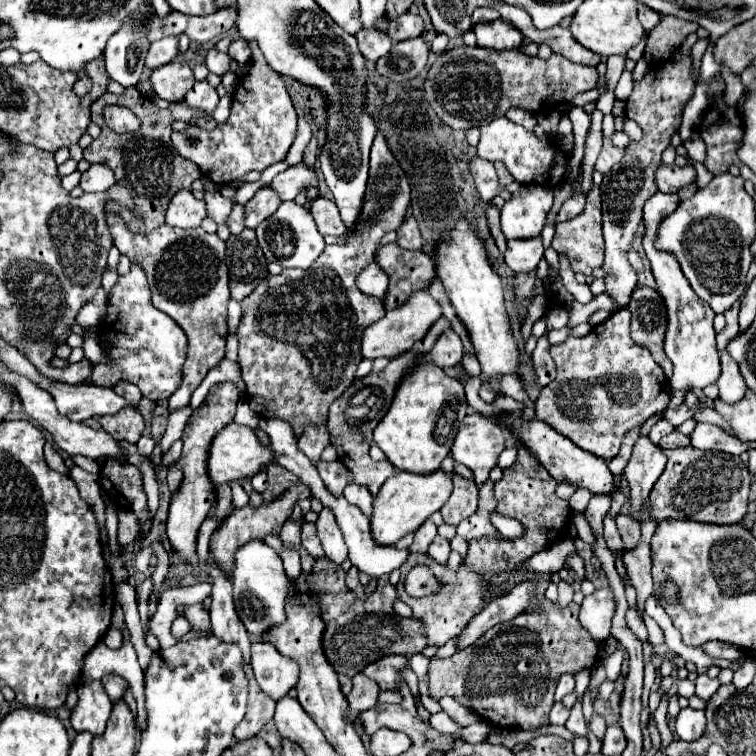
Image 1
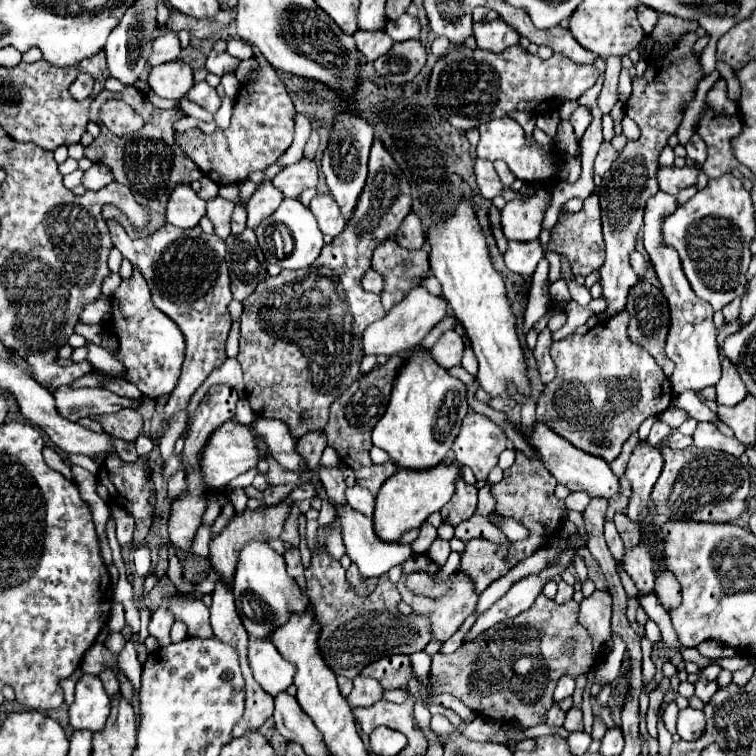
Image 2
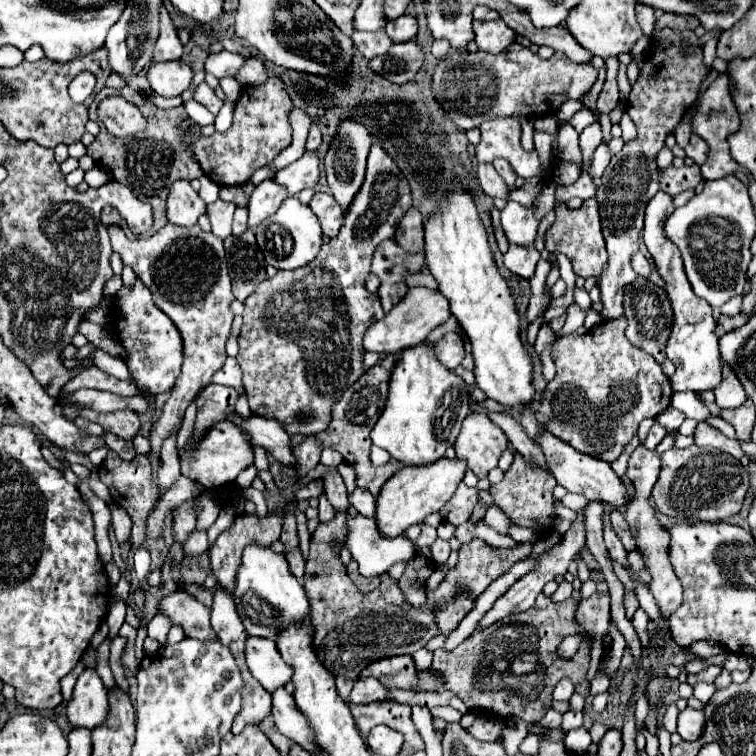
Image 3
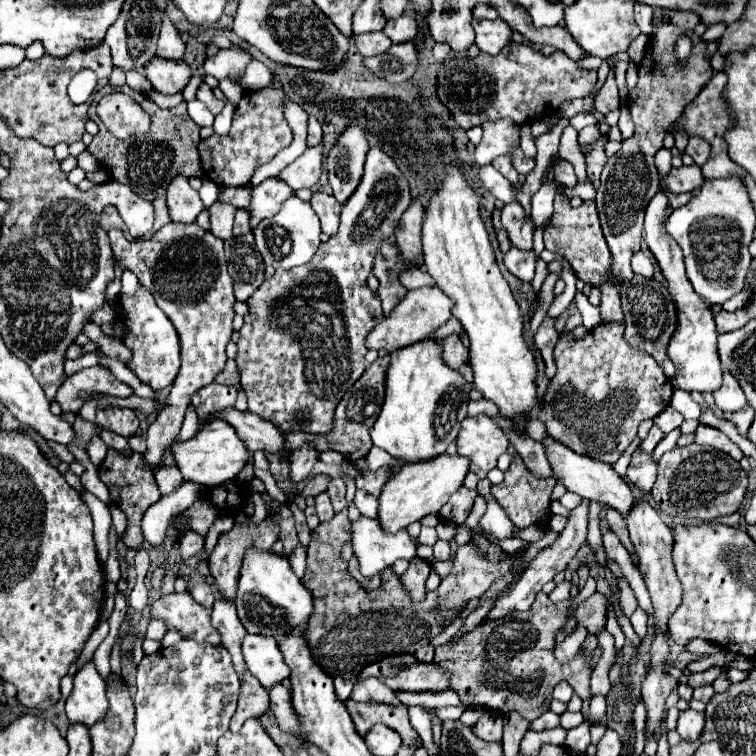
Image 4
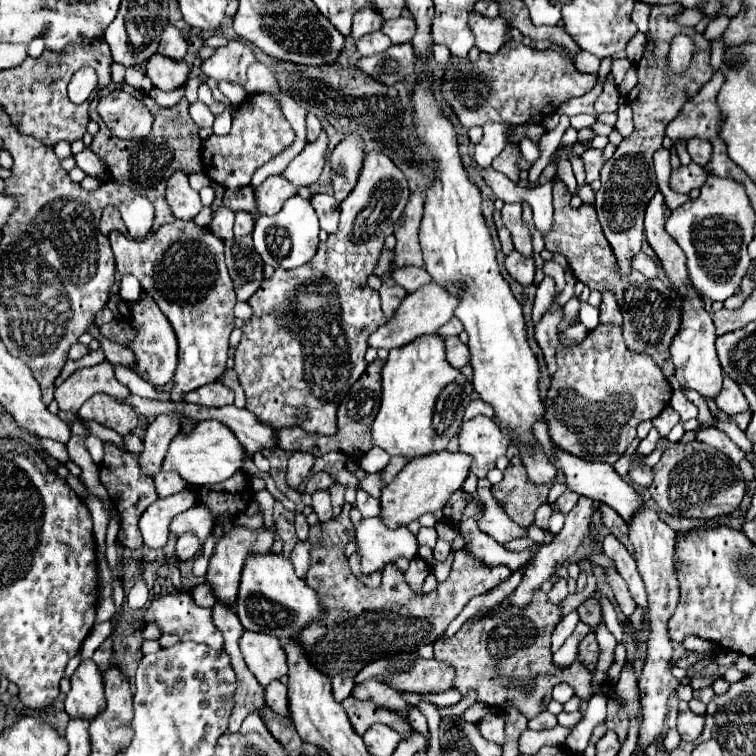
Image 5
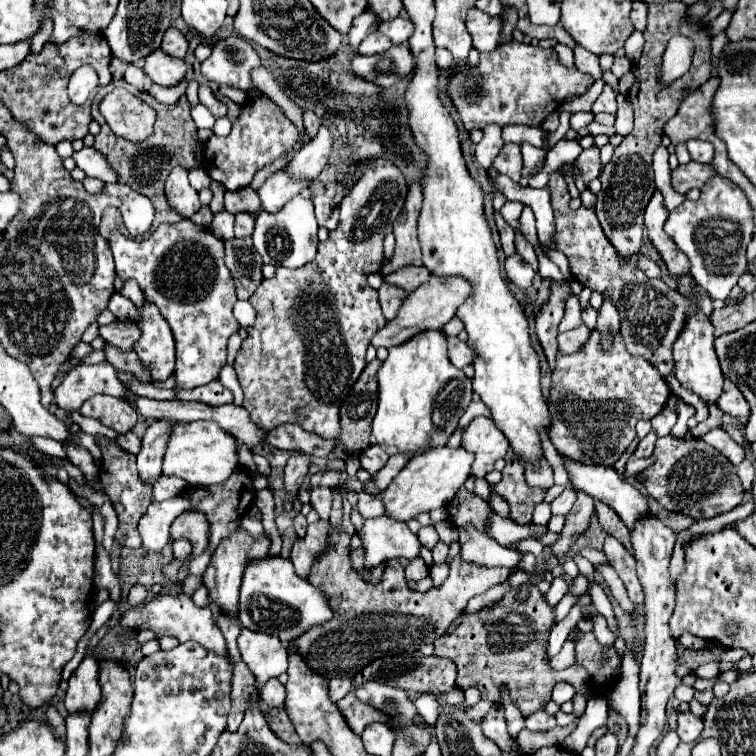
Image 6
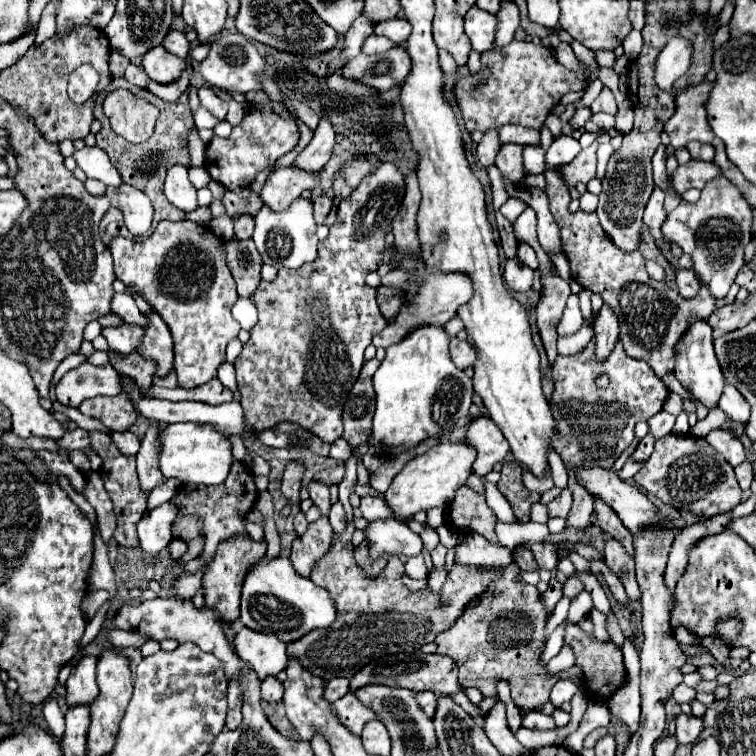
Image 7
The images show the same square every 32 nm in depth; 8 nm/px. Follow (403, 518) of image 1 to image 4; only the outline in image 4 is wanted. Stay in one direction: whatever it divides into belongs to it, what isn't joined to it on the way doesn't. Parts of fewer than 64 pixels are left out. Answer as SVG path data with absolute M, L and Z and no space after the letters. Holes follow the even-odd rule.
M442 454L428 460L404 464L396 476L392 476L380 494L380 512L378 518L384 524L384 530L398 532L400 528L406 528L408 524L420 520L426 514L436 514L456 492L456 488L462 486L466 474L468 474L470 460L462 454Z

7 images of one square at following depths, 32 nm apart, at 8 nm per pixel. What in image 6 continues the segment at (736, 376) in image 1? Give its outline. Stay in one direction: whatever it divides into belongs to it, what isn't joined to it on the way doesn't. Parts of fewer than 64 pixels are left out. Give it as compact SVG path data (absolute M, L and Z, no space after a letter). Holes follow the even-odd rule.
M730 380L724 382L724 392L722 392L722 396L720 396L720 400L716 404L718 404L718 408L722 412L726 412L728 416L732 416L736 420L748 418L748 412L750 412L748 402L744 400L742 392Z

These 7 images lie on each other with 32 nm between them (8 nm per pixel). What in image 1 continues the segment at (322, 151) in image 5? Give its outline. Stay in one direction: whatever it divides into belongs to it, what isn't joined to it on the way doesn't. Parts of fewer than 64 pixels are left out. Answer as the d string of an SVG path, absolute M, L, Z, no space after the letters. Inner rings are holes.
M296 164L290 166L288 170L280 172L270 186L280 194L282 200L294 200L304 188L310 186L318 186L318 178L316 178L316 170L308 164Z

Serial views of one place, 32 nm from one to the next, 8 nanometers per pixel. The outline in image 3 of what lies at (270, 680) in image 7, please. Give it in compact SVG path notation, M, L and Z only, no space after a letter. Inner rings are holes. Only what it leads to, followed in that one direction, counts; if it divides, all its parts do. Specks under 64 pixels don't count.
M276 688L272 692L272 716L274 716L276 728L282 734L292 738L300 746L304 746L308 752L312 752L316 748L314 740L310 740L308 722L304 720L304 716L300 716L300 712L292 700L292 694L286 688Z

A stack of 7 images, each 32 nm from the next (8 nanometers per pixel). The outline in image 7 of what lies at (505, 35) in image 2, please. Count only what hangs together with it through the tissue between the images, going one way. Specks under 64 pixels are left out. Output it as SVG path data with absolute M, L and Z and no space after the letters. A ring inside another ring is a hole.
M472 6L464 16L464 34L468 36L472 50L486 52L492 48L492 34L496 30L496 16Z

